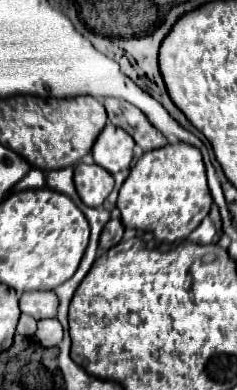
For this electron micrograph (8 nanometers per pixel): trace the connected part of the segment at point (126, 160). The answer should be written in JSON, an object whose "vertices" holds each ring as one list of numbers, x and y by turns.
{"vertices":[[109,122,99,134,91,154,95,158,95,164,115,174,123,168,129,168,133,158,133,146,135,146,135,140,123,128,113,126]]}

